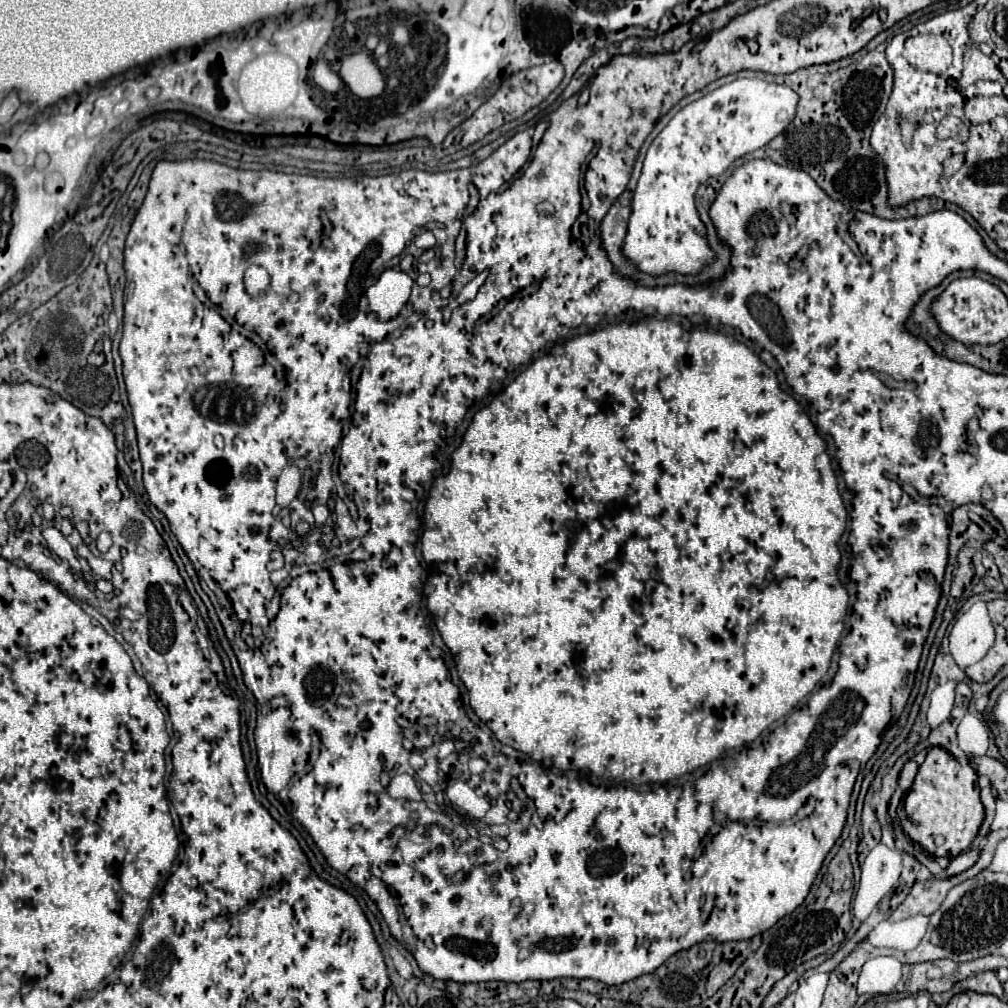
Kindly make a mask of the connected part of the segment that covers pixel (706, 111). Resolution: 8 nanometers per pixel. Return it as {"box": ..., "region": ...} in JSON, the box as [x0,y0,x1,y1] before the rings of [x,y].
{"box":[621,78,799,276],"region":[[[739,78],[681,108],[647,150],[641,178],[631,200],[631,216],[621,244],[621,256],[651,276],[663,276],[667,272],[697,276],[715,258],[715,252],[707,242],[707,228],[695,208],[695,192],[699,184],[715,174],[723,174],[737,158],[763,148],[769,140],[781,134],[795,118],[797,100],[799,96],[787,86],[769,84],[759,78]]]}

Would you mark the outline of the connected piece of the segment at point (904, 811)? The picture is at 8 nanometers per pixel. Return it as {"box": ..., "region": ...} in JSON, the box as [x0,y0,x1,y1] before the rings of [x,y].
{"box":[899,748,983,858],"region":[[[929,748],[925,762],[919,766],[915,782],[899,808],[899,820],[905,834],[913,842],[921,844],[931,856],[953,858],[971,846],[983,816],[977,772],[969,764],[959,764],[945,748]]]}

